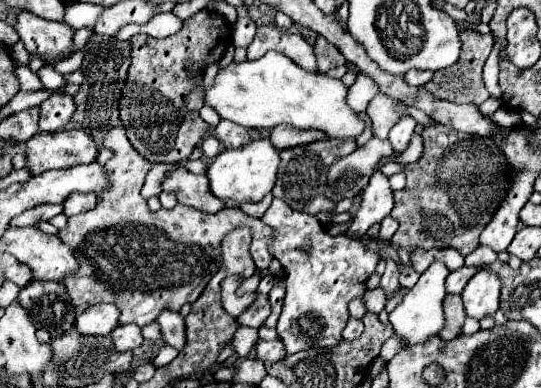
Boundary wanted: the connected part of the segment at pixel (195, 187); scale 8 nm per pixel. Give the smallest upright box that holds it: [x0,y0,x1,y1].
[164,167,224,213]

